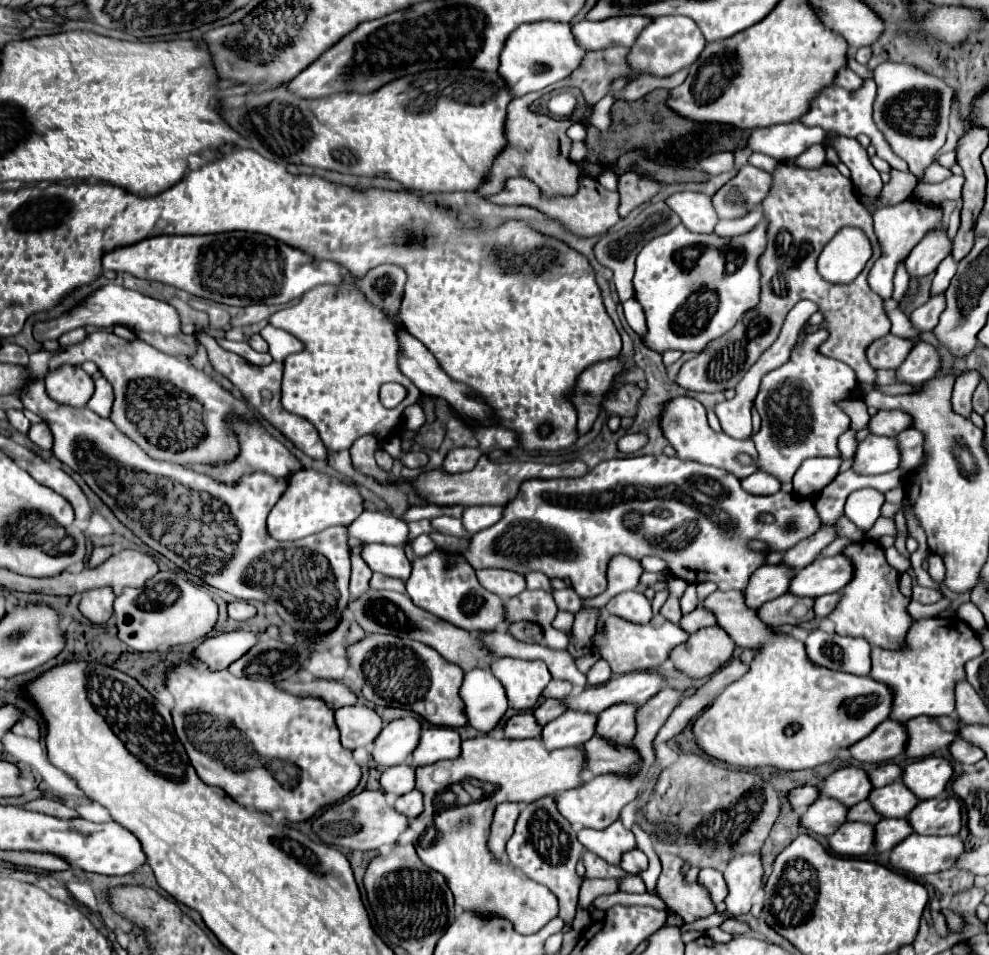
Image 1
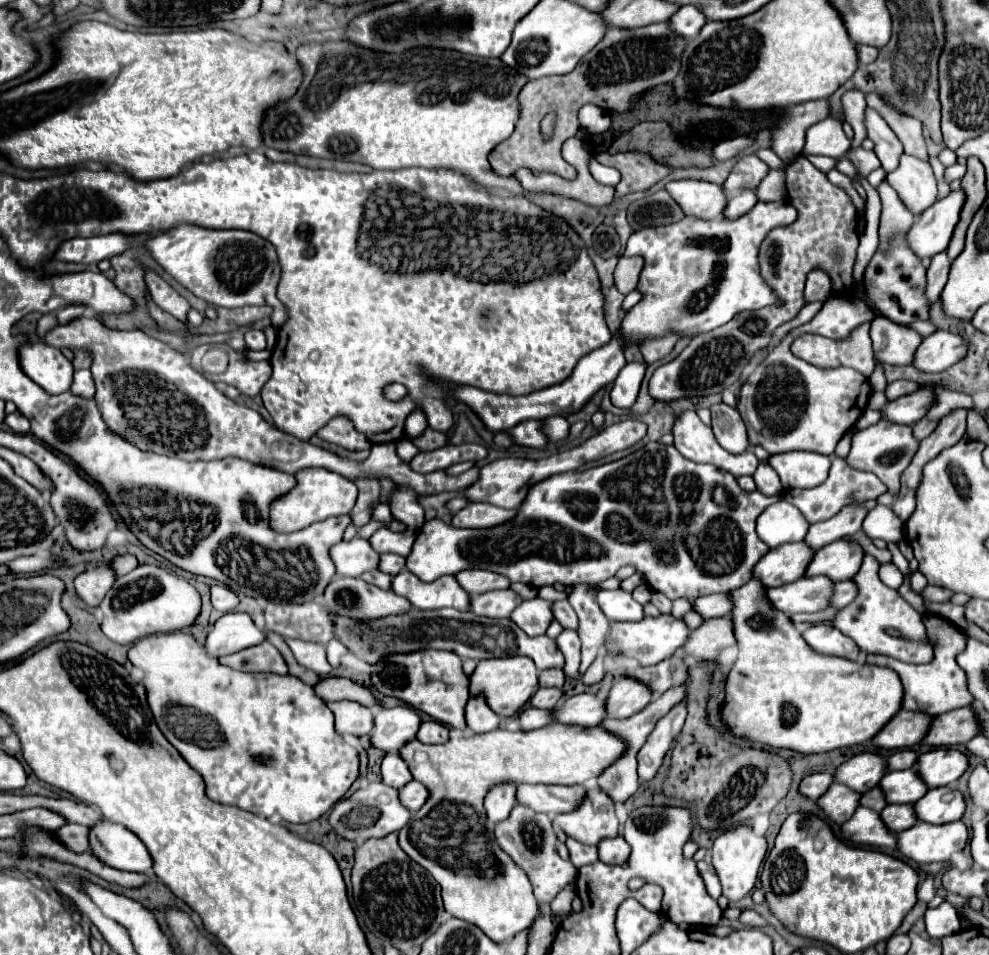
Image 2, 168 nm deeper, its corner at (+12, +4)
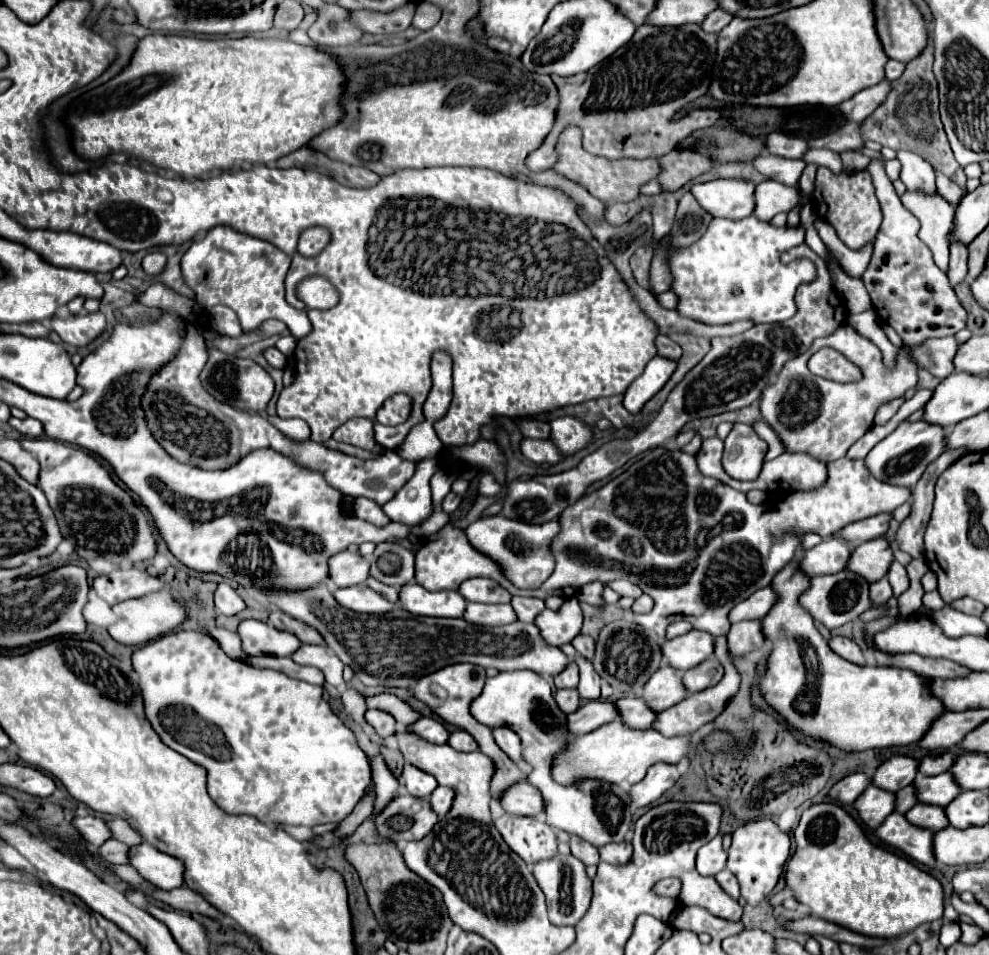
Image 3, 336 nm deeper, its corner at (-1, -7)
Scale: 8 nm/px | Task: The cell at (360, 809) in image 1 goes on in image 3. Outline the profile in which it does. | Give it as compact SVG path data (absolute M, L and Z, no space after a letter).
M411 795L393 797L383 811L375 815L375 829L381 839L395 843L423 839L437 823L437 815L431 811L427 799Z

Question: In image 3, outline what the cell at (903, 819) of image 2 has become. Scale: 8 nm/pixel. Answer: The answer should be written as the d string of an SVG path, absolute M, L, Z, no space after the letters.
M917 803L911 811L905 813L905 817L915 827L929 829L929 831L939 831L939 829L949 825L947 817L943 815L943 807L931 807L925 803Z

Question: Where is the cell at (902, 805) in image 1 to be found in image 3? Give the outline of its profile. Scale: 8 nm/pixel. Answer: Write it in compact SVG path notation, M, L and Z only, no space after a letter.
M949 771L935 777L919 775L913 781L913 787L915 787L915 797L919 803L937 805L937 807L947 807L947 803L951 803L951 799L955 799L955 795L961 791Z

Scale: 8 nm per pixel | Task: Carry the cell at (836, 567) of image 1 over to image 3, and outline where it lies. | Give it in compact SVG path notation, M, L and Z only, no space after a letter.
M879 537L875 541L867 541L857 545L851 551L851 559L847 561L847 571L867 579L867 583L875 583L877 579L883 579L889 565L893 561L893 551L889 543Z

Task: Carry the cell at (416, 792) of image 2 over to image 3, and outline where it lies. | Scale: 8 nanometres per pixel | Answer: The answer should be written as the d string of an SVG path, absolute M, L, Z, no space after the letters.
M437 787L431 797L429 797L429 803L431 803L431 809L439 815L439 817L445 817L449 807L451 807L451 799L455 797L455 793L449 789L449 787Z

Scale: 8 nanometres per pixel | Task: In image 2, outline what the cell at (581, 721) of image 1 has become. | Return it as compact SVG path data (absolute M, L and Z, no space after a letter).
M578 694L572 696L556 710L556 722L578 724L578 726L598 726L606 720L606 698L598 694Z

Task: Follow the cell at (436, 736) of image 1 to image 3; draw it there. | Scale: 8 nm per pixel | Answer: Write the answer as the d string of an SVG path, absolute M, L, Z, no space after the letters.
M453 731L447 739L447 745L457 751L475 751L477 749L475 739L471 735L467 735L465 731Z

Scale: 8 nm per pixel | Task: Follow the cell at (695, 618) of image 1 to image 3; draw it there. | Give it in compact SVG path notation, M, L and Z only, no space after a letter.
M771 587L759 589L751 597L747 597L745 601L737 603L729 611L729 621L731 623L737 623L737 621L763 619L763 615L767 615L767 611L771 609L771 603L775 603L775 593L771 591Z

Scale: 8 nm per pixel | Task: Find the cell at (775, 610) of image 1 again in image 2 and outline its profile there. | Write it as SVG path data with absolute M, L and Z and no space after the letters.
M804 576L796 582L770 588L768 598L774 608L796 614L796 612L820 612L830 606L830 588L834 582L828 576Z

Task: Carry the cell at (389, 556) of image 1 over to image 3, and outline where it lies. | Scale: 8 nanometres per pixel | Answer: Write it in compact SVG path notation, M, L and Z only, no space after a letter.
M341 551L339 555L331 557L331 563L329 563L329 581L335 587L359 585L359 583L367 581L369 569L371 569L369 559L361 557L359 553Z

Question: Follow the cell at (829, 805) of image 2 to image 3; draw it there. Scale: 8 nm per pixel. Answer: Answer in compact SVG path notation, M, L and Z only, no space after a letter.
M869 785L863 791L863 795L859 795L859 799L853 803L853 807L855 807L861 823L869 829L875 829L893 811L895 795Z

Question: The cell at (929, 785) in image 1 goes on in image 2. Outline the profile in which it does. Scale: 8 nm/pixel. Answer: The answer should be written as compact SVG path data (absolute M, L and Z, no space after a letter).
M936 748L920 754L916 770L928 788L954 784L968 768L968 758L954 748Z

